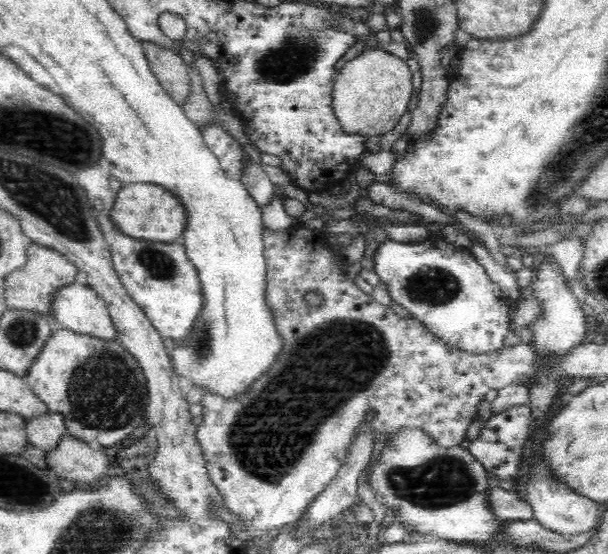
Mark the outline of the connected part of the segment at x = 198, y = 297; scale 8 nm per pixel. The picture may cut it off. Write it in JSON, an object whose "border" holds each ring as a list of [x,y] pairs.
{"border":[[[117,229],[106,233],[112,268],[127,295],[145,313],[154,329],[169,343],[181,340],[202,308],[202,294],[194,266],[177,240],[173,243],[138,241],[122,236]]]}

